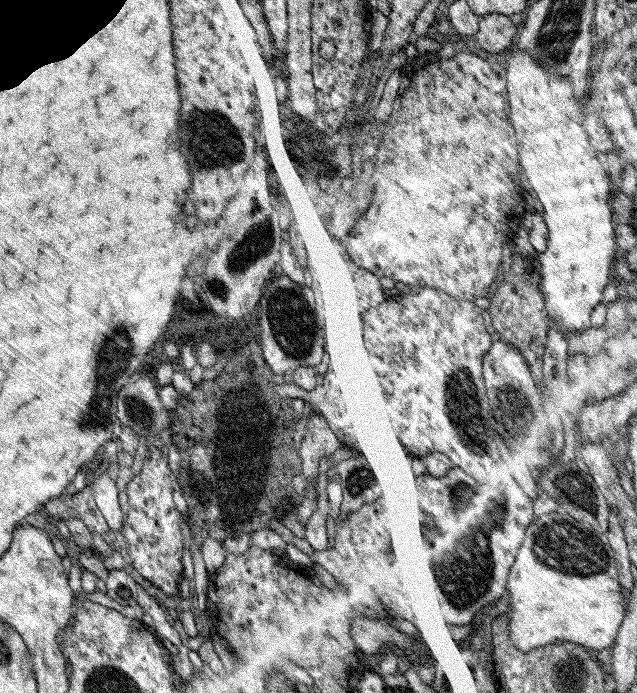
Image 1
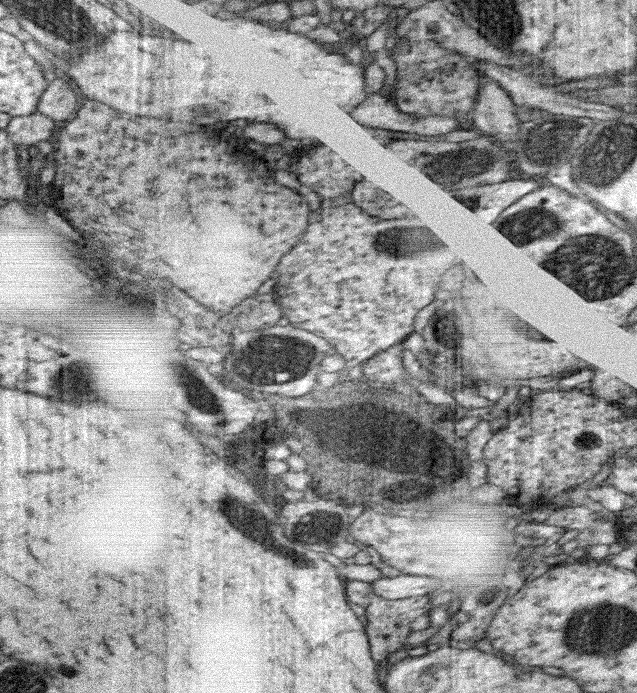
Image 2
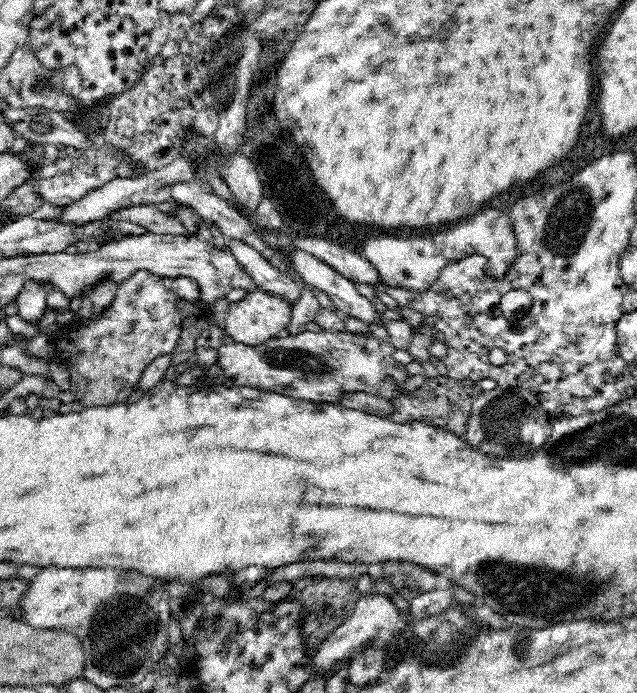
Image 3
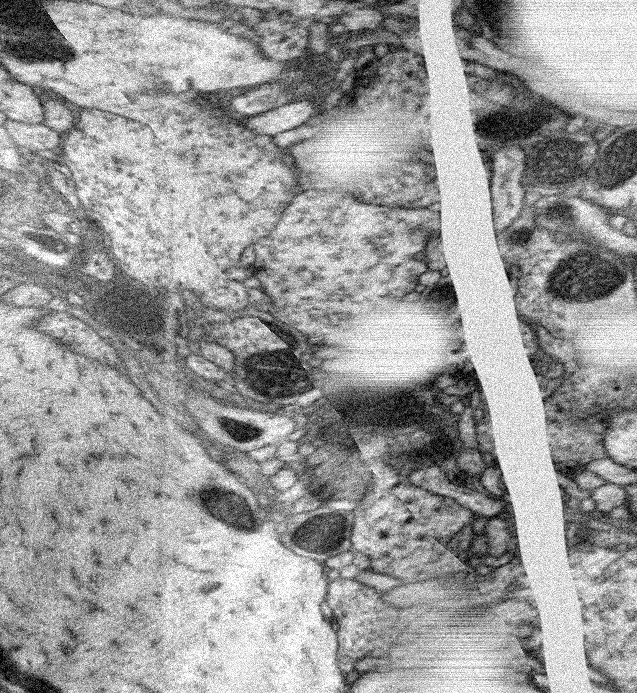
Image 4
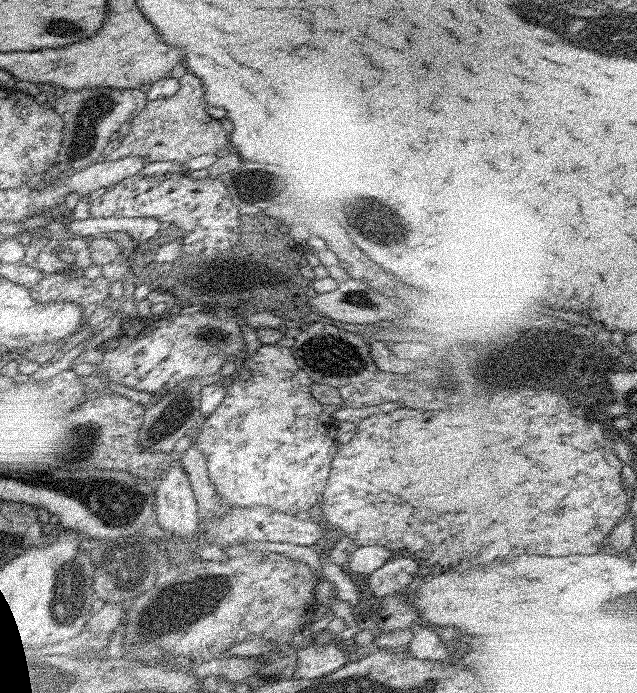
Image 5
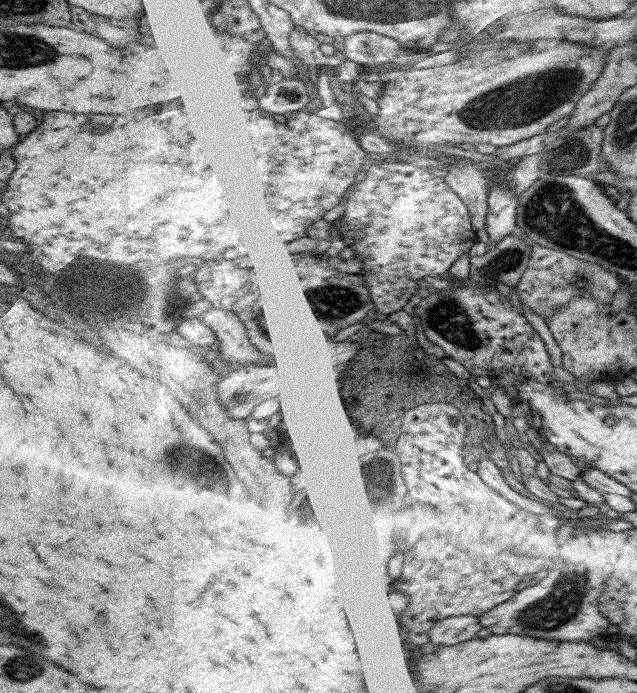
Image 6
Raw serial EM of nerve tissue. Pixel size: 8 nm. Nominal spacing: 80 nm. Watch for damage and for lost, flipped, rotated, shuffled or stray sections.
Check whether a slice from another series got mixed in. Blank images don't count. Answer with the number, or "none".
3

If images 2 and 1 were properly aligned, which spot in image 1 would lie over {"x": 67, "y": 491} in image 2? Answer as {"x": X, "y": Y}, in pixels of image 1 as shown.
{"x": 87, "y": 164}

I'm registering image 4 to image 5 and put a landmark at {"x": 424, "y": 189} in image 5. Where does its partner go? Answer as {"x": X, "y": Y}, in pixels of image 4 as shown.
{"x": 167, "y": 515}

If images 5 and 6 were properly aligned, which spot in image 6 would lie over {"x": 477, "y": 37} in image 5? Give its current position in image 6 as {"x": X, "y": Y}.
{"x": 97, "y": 630}

